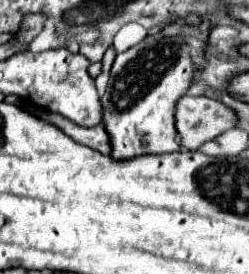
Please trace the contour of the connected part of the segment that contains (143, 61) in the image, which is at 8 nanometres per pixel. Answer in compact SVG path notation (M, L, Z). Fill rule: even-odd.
M175 19L165 23L163 27L157 27L151 31L141 43L129 47L127 51L119 53L115 57L115 63L111 67L111 77L107 85L107 93L101 97L103 103L103 123L111 137L111 157L115 159L131 159L137 155L147 153L175 153L181 149L177 129L175 129L175 105L177 101L187 93L187 89L193 83L195 71L199 71L197 63L191 59L191 51L197 49L201 55L207 49L207 23L187 23L187 19Z

